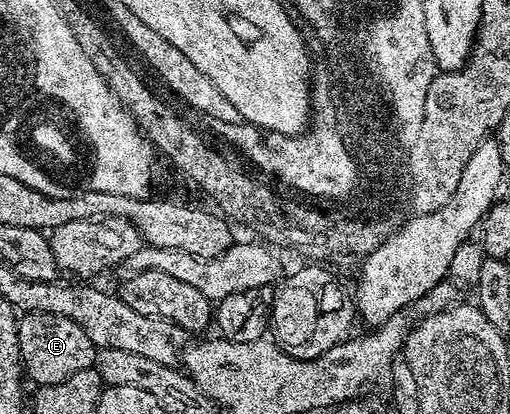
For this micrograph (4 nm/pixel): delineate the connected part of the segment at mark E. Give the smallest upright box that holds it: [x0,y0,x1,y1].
[17,313,97,387]

